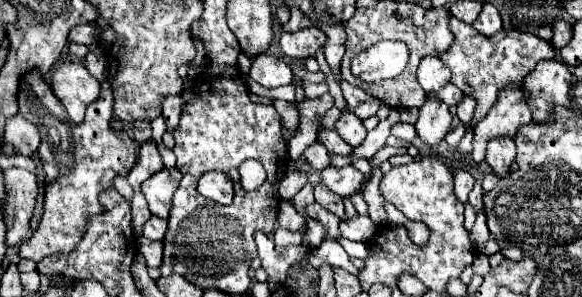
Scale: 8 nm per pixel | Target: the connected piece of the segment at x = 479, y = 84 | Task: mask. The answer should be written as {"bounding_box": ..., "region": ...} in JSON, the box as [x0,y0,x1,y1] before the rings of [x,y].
{"bounding_box":[439,17,555,125],"region":[[[449,17],[449,27],[453,33],[453,43],[447,51],[439,53],[439,59],[451,69],[451,83],[455,83],[465,95],[477,99],[475,107],[475,117],[473,125],[477,125],[479,119],[485,117],[485,113],[491,109],[491,105],[497,101],[497,93],[505,89],[511,83],[519,83],[535,63],[541,59],[553,59],[555,51],[549,41],[535,37],[531,33],[521,33],[521,31],[499,31],[491,37],[481,35],[475,31],[471,25]]]}

